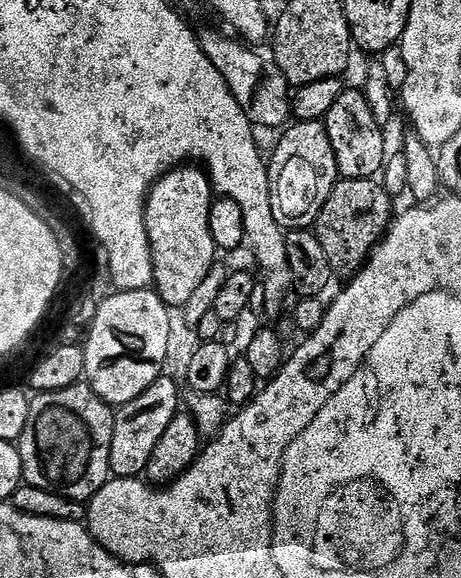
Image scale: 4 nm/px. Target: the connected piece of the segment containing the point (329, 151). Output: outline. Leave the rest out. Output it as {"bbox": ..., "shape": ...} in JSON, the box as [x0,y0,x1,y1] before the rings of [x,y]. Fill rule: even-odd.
{"bbox":[268,120,338,230],"shape":[[[302,120],[285,127],[282,135],[268,164],[270,210],[280,228],[308,230],[322,214],[322,206],[326,206],[326,198],[330,198],[338,179],[328,125],[324,120]]]}

